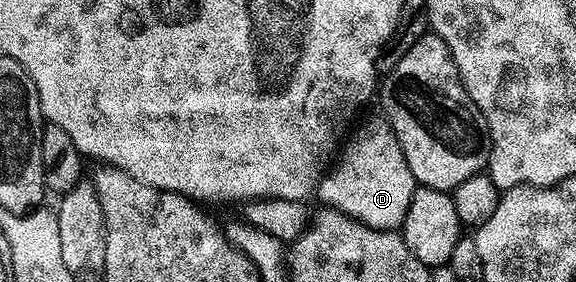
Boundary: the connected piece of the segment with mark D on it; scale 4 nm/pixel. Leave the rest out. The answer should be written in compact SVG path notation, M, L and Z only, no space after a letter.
M382 117L365 120L354 131L355 128L346 136L333 166L320 178L317 196L324 208L345 213L379 231L402 228L417 186L413 173L409 173L405 153L401 153L393 129Z

